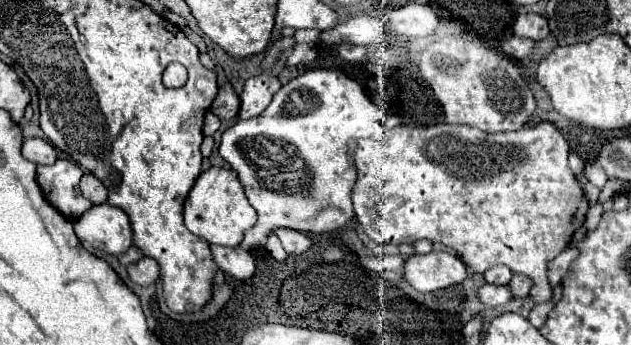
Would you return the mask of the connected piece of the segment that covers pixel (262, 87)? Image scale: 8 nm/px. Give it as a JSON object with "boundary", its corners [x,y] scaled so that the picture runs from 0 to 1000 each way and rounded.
{"boundary":[[[406,217],[387,241],[387,264],[380,275],[380,328],[377,345],[409,339],[431,293],[431,275],[447,249],[442,226],[431,217]]]}

